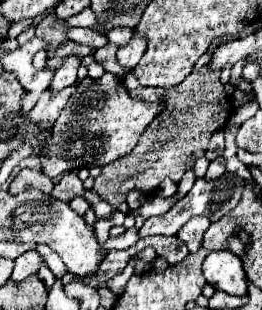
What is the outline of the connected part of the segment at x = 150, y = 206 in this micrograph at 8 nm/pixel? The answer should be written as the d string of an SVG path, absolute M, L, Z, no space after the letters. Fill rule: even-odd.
M146 198L144 204L136 210L130 210L129 214L140 215L144 220L148 220L150 216L156 216L156 214L164 214L168 212L172 206L172 198Z

